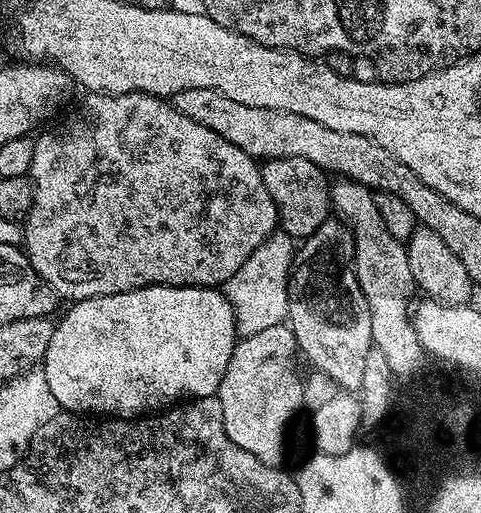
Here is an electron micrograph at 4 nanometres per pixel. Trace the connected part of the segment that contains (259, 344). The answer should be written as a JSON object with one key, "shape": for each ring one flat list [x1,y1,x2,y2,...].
{"shape":[[286,323,274,324,260,333,242,337,230,356,217,393,229,438,274,468,284,463,285,432,303,405,304,381,301,374,299,378,296,366,298,354,296,336]]}

